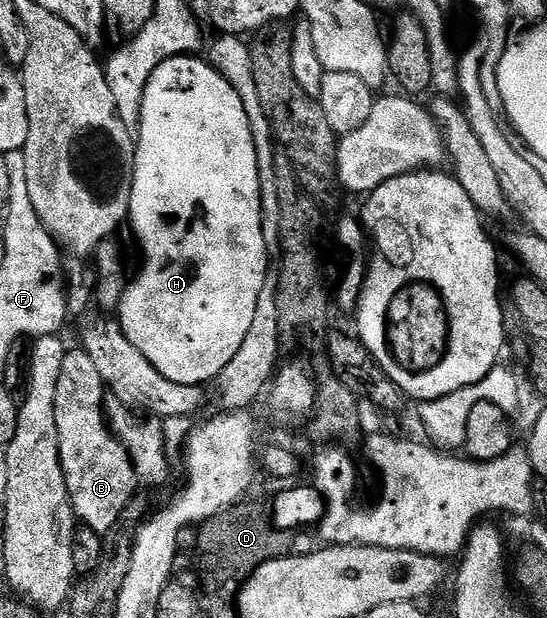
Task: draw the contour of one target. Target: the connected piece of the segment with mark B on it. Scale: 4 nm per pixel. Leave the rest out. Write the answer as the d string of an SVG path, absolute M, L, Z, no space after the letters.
M83 350L65 351L62 358L62 374L58 374L58 391L54 397L54 422L58 422L58 450L62 462L62 474L66 474L66 490L81 525L95 532L107 534L121 523L124 511L137 495L138 481L130 454L112 434L106 419L104 398L106 389L102 374L94 367L90 354Z

